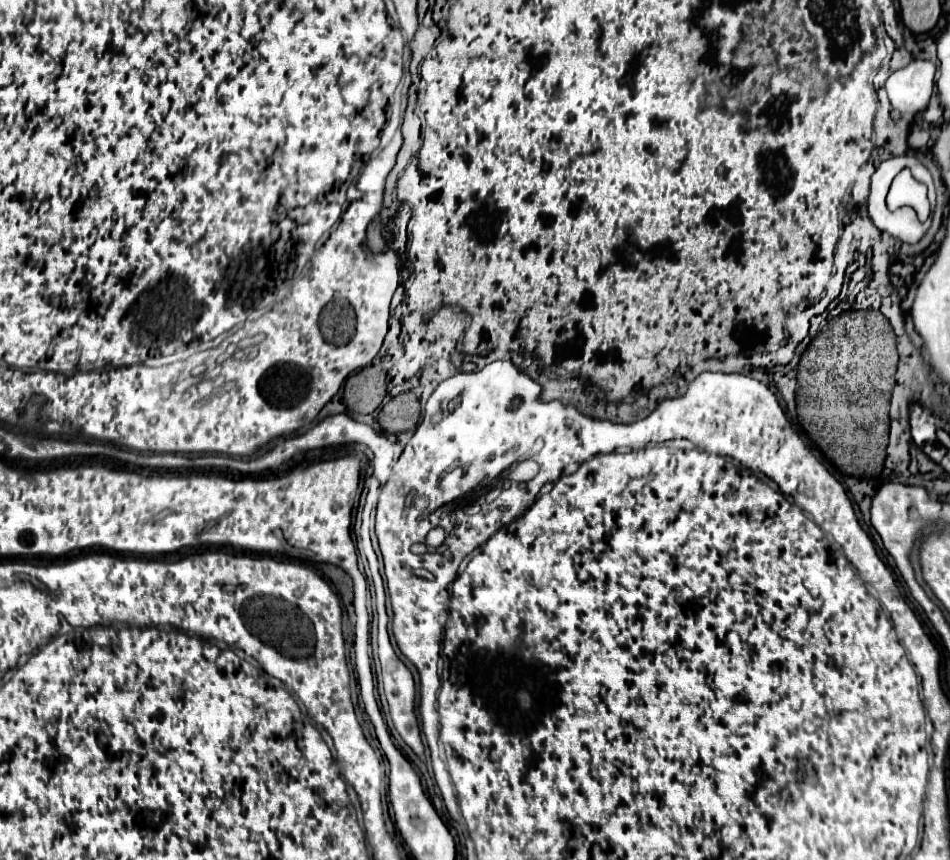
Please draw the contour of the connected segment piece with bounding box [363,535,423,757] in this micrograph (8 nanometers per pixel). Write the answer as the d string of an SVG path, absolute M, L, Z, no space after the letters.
M363 535L363 547L365 547L365 557L369 561L369 567L371 567L371 577L373 577L373 585L375 585L375 597L377 597L377 613L379 613L379 661L381 661L381 667L383 667L383 683L385 683L385 695L387 695L387 701L389 701L389 713L391 713L395 729L399 731L399 735L403 737L403 741L415 751L415 755L423 757L423 743L421 743L421 737L419 737L419 725L417 725L415 711L413 711L413 707L415 707L413 705L413 701L415 701L415 683L413 683L411 671L395 655L395 649L391 645L391 637L387 633L389 617L387 617L387 611L385 611L385 585L383 585L383 579L379 575L379 561L377 561L377 555L375 555L375 551L371 547L369 535Z

